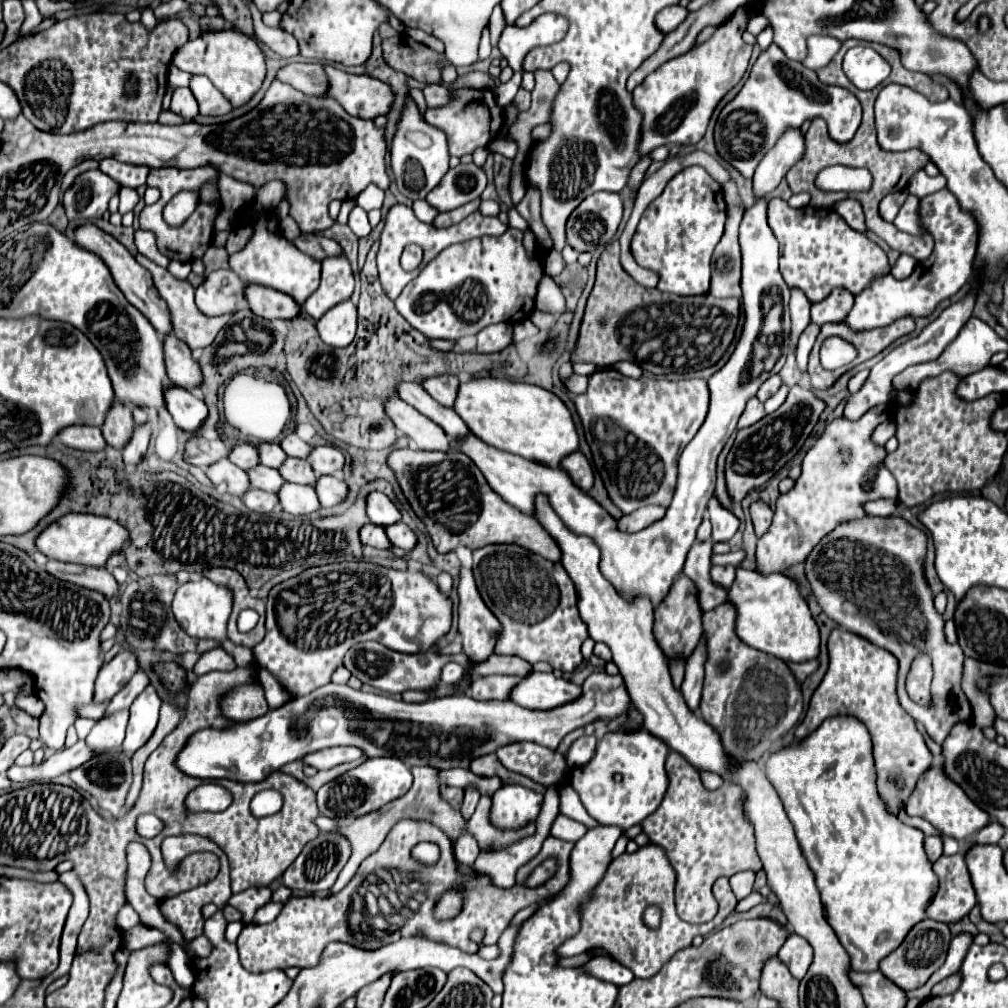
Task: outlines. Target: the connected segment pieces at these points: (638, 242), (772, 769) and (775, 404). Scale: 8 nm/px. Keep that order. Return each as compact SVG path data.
M691 166L676 173L662 195L644 211L632 239L632 253L638 265L660 275L660 291L704 295L710 289L710 259L724 233L724 223L726 201L720 183L704 167Z
M852 715L830 717L816 731L812 731L808 737L804 737L800 741L794 741L790 745L778 749L778 751L772 751L766 757L766 761L764 761L764 771L766 771L766 777L772 781L774 789L778 791L778 795L780 795L780 799L784 803L784 811L790 817L794 829L796 829L798 843L800 843L800 847L802 847L802 851L804 851L804 855L808 859L810 869L816 875L816 885L818 885L820 895L822 895L826 919L832 925L832 929L836 931L836 935L838 935L840 943L844 945L844 949L848 951L850 961L852 961L852 969L854 971L876 971L878 963L904 941L908 929L912 929L914 923L918 923L918 921L922 921L926 917L926 905L932 901L932 897L934 897L934 893L938 889L938 877L934 875L932 861L928 859L928 855L924 851L924 833L920 829L904 825L894 813L890 813L888 803L878 793L878 787L876 787L876 777L878 775L876 775L876 767L874 767L872 739L870 739L870 733L868 733L866 725L860 719L852 717Z
M782 385L782 387L778 389L778 393L776 393L774 397L770 397L770 399L764 403L764 409L766 409L766 413L772 413L772 411L776 411L776 409L778 409L778 407L784 403L786 395L788 395L788 385Z

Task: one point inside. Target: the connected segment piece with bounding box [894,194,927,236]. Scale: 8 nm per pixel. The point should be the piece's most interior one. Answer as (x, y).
(906, 220)

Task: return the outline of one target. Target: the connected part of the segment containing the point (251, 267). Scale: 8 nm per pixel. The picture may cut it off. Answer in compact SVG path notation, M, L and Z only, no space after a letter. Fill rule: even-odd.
M252 203L242 207L242 217L236 219L238 227L252 227L252 239L238 253L230 255L230 269L246 283L256 283L264 287L272 287L294 297L300 305L318 289L320 283L320 261L302 253L292 241L288 241L280 233L278 221L272 217L268 209L256 209Z

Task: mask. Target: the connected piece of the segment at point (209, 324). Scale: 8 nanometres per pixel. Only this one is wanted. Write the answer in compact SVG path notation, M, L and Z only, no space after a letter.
M142 253L136 255L136 261L140 265L144 265L150 273L152 273L152 279L154 279L154 285L158 289L158 293L162 295L162 299L168 303L168 309L170 309L170 315L172 315L172 321L174 321L174 335L182 341L186 341L190 345L190 349L198 349L198 347L208 347L212 345L214 337L218 335L218 331L228 323L230 315L218 315L218 317L208 317L204 315L202 311L198 311L196 303L194 303L194 287L190 285L190 281L186 279L176 279L168 269L156 265L154 261L146 259Z

